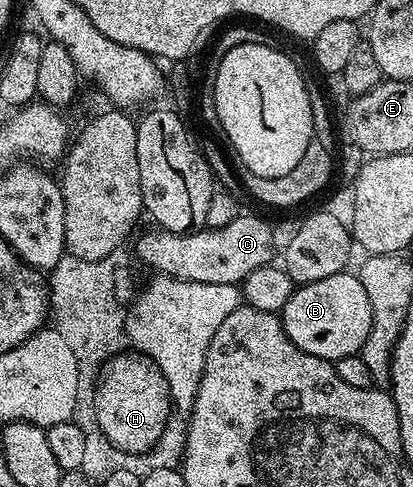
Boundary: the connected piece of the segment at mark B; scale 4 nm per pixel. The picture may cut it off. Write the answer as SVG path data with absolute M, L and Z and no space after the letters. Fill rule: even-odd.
M355 273L326 276L326 280L305 282L293 289L284 305L282 321L286 336L298 349L334 364L346 356L359 354L366 344L372 327L370 299Z

